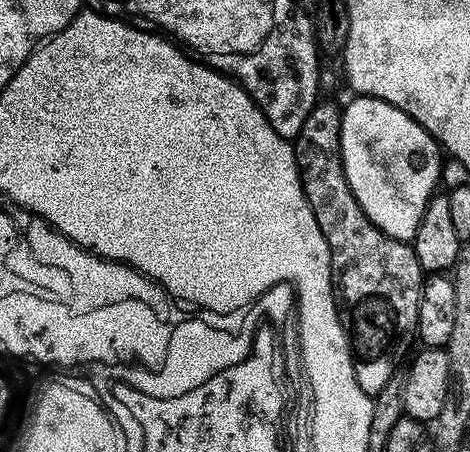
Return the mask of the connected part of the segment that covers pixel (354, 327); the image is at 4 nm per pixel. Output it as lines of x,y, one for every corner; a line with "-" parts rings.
321,99
319,102
313,103
312,109
310,110
310,114
306,114
306,122
302,126
302,130
297,134
296,139
294,141
294,147
296,150
296,164
300,167
300,181
302,182
302,186
304,187
304,193
306,194
306,198
310,202
310,210
314,214
314,218
321,224
324,229
324,237
326,238
326,242
328,243
328,249
330,250
330,258
332,259
332,287
336,293
336,307
340,313
340,323
344,326
344,331
348,333
348,339
350,341
350,347
352,350
352,365
354,366
354,378
358,378
358,386
361,390
363,390
367,396
376,397
377,394
382,390
382,386
386,386
386,382
390,382
390,378
394,375
397,375
398,369
396,367
400,364
400,359
403,358
404,355
407,357
409,355
408,347
411,346
412,340
414,344
414,337
416,336
416,323
418,322
418,306
420,305
420,290
422,287
422,269
420,267
420,263
418,262
418,258
416,257
415,250
412,249
411,243
405,242
403,240
396,240
392,236
387,236
382,229
378,226
374,226
368,220
368,215
362,210
362,206
356,199
354,198
354,194
350,190
350,186
348,185
348,179
344,176
344,164
340,161
340,114
342,111
341,105
338,103
331,104
330,101

